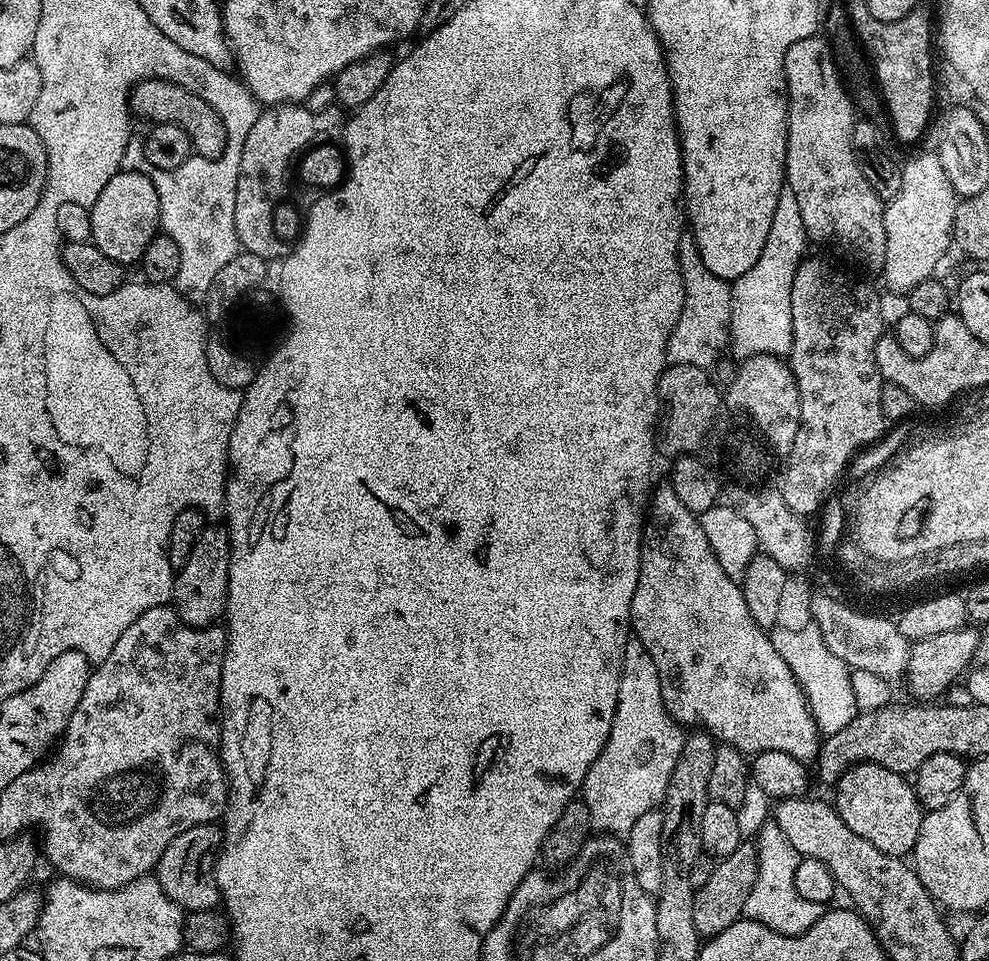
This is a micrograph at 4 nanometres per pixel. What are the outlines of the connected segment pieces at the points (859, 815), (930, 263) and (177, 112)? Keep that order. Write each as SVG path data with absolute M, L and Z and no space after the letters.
M856 764L848 769L834 785L836 800L834 807L836 813L858 834L858 838L866 838L866 842L874 842L882 854L890 854L901 858L907 857L911 853L912 847L918 842L918 830L922 819L922 809L920 799L916 797L916 789L903 775L888 770L885 766L874 764Z
M930 150L913 160L903 161L902 190L887 201L884 209L886 222L886 262L882 279L892 292L907 294L923 280L933 279L940 259L953 247L952 227L958 203L956 192L942 168L937 153Z
M159 78L141 80L131 91L130 108L136 116L140 115L147 122L182 126L182 130L190 134L195 155L213 160L228 149L226 126L222 118L216 113L214 106L210 106L210 102L202 99L191 87Z

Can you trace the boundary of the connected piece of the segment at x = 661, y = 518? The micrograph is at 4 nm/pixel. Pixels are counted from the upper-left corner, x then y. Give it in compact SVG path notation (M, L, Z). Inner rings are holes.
M664 486L664 488L657 487L655 491L651 493L650 503L646 509L646 519L644 527L640 533L640 573L638 574L638 586L634 590L634 598L632 599L632 605L630 606L630 614L632 615L632 622L630 625L631 631L634 633L635 639L639 640L640 645L646 650L646 654L650 654L650 658L654 658L654 666L658 670L658 682L660 683L660 689L662 690L662 702L666 706L666 710L676 720L677 724L681 726L687 726L687 724L696 724L692 726L699 726L703 731L707 732L709 736L715 738L717 741L730 744L736 748L739 752L745 754L755 754L757 752L765 752L766 750L782 750L782 754L790 754L790 758L798 758L805 762L815 761L816 755L819 754L819 748L822 741L822 733L816 720L812 716L811 710L808 708L807 698L804 696L803 690L800 688L800 684L796 681L795 674L790 670L790 666L782 660L782 656L775 650L775 646L772 645L771 635L765 629L758 626L758 622L754 622L754 618L750 618L750 610L746 606L746 598L744 597L743 587L737 581L730 578L730 574L726 574L726 570L722 570L722 562L718 562L718 558L712 552L710 542L706 538L706 534L702 530L700 525L699 515L690 510L686 510L686 505L680 501L678 494L670 486Z

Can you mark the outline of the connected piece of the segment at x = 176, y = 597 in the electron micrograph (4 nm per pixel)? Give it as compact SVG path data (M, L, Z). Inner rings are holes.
M220 522L205 523L196 535L194 550L186 558L186 566L175 573L172 582L171 603L184 624L208 628L217 623L228 610L228 583L230 582L230 534Z

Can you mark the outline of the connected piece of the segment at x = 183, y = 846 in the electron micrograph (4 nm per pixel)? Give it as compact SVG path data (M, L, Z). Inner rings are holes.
M219 823L190 826L190 830L182 830L156 863L154 879L160 889L189 912L211 912L221 903L220 888L216 884L216 857L222 843L222 828Z

